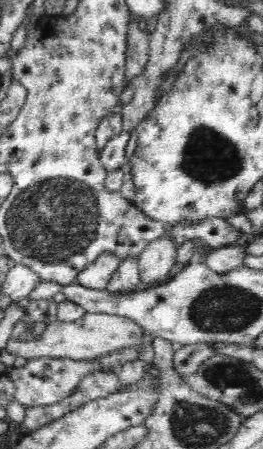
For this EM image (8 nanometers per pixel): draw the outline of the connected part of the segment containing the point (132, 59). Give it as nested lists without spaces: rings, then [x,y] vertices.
[[[133,17],[127,25],[127,55],[125,81],[135,79],[147,65],[150,36],[138,27],[138,19]]]

